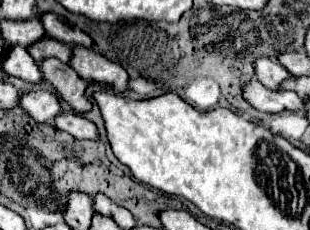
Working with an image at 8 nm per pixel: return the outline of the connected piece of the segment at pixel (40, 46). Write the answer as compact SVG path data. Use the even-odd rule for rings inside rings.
M43 35L43 39L31 43L27 47L27 51L31 53L31 57L41 63L45 57L57 57L61 59L63 63L69 63L71 59L71 47L69 45L63 45L61 41L55 41L55 39L49 39L47 35Z

